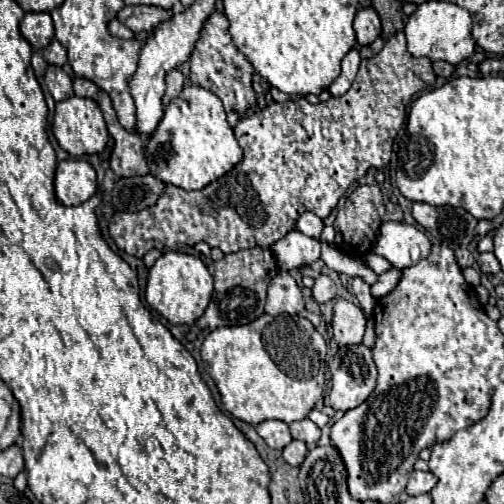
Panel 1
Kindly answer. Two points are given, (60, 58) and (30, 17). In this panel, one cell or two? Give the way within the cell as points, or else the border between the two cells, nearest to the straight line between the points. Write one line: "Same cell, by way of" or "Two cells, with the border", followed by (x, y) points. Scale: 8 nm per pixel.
Two cells, with the border (40, 51), (43, 50), (43, 48), (47, 48), (47, 46), (49, 46), (49, 44), (51, 44), (51, 42), (54, 39)

